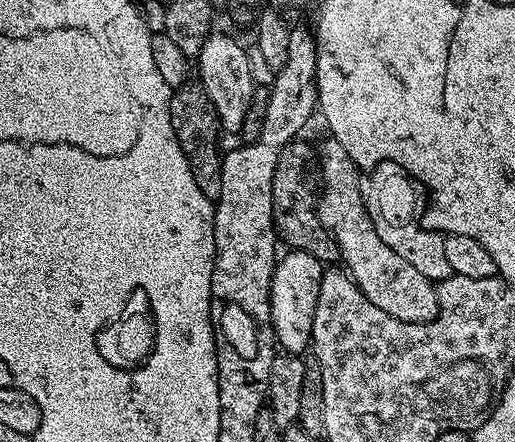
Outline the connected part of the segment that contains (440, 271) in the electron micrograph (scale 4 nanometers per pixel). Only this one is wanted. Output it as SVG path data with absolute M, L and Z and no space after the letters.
M380 162L374 170L368 170L360 177L359 187L363 203L369 212L369 220L373 220L373 228L377 228L377 236L381 236L381 240L385 240L385 244L389 244L389 248L401 256L401 260L413 264L413 268L417 268L417 272L421 272L421 276L430 282L438 284L451 277L449 260L445 260L444 235L420 226L417 206L415 210L417 186L411 175L404 170L402 162Z

